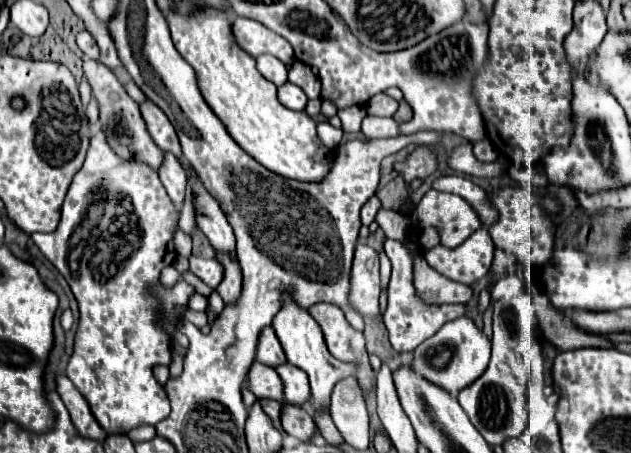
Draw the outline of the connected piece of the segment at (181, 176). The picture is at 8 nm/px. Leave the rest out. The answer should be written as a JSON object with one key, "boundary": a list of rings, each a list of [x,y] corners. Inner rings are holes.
{"boundary":[[[165,154],[161,170],[159,170],[159,178],[161,178],[171,202],[177,208],[181,208],[181,204],[187,198],[187,176],[185,176],[185,170],[181,168],[177,156]]]}

